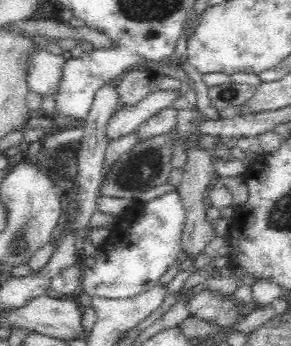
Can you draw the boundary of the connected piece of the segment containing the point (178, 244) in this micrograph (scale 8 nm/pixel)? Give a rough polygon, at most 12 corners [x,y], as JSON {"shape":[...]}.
{"shape":[[177,191],[111,226],[79,290],[125,299],[155,287],[182,251]]}

